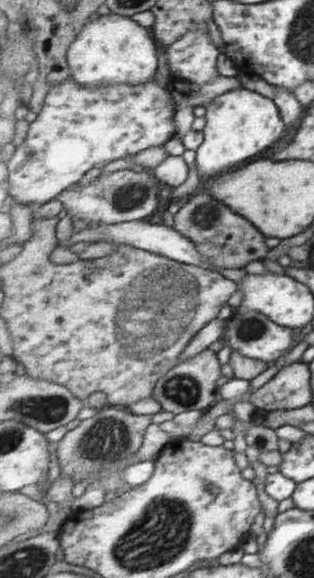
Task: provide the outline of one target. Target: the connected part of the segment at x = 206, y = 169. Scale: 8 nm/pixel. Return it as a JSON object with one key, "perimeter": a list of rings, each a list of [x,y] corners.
{"perimeter":[[[244,87],[211,99],[206,107],[205,139],[196,151],[198,176],[204,182],[224,175],[226,171],[246,166],[256,156],[270,150],[270,146],[286,132],[287,124],[280,116],[278,105],[270,98]]]}

